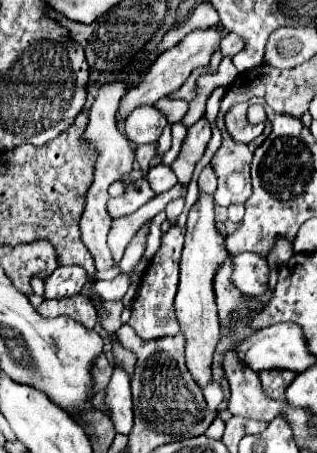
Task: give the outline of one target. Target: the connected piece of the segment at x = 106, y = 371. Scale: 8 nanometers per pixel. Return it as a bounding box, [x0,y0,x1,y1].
[92,357,114,393]

